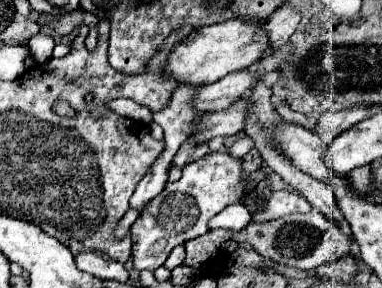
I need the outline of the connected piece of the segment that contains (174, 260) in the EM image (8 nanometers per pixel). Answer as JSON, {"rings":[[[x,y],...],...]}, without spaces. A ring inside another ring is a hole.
{"rings":[[[175,246],[175,248],[171,250],[171,254],[169,254],[169,258],[167,258],[165,266],[167,266],[169,270],[173,270],[175,266],[179,266],[179,264],[181,264],[183,256],[185,256],[185,248],[183,248],[183,246]]]}

